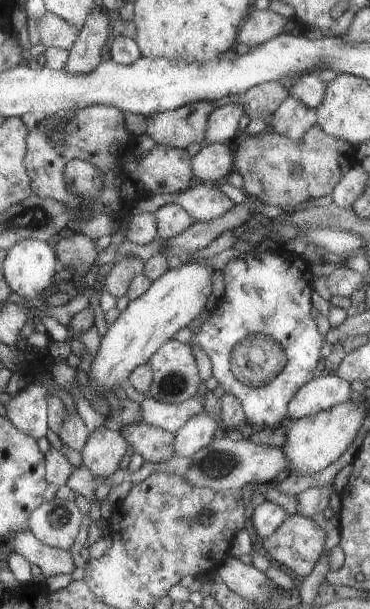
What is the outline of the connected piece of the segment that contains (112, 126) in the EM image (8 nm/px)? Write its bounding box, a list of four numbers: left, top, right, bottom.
[22,105,195,221]

